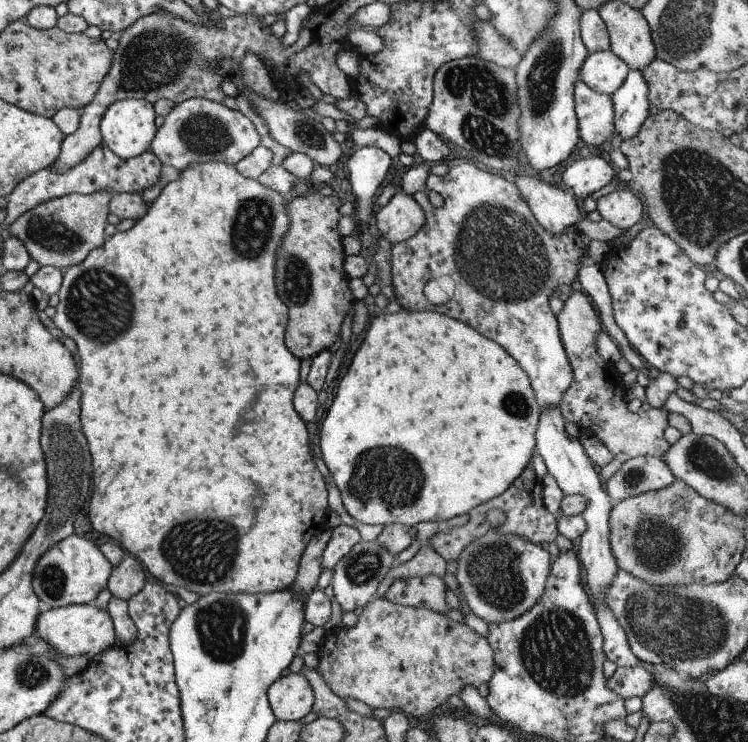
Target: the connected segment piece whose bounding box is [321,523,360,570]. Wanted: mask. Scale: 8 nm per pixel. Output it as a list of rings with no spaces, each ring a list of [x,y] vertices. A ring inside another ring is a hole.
[[[343,523],[331,529],[330,537],[326,542],[322,552],[321,566],[323,568],[332,569],[335,563],[345,556],[354,544],[360,541],[357,529]]]

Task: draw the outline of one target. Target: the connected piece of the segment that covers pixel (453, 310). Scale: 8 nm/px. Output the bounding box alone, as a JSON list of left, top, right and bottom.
[386,163,587,413]

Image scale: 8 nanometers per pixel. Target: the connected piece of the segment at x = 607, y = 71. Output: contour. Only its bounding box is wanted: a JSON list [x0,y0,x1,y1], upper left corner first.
[578,51,628,95]

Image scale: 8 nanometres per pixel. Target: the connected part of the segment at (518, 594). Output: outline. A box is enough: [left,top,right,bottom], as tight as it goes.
[454,528,550,625]

